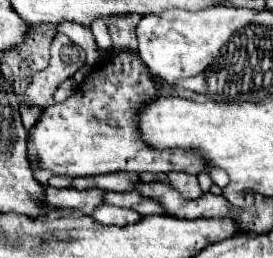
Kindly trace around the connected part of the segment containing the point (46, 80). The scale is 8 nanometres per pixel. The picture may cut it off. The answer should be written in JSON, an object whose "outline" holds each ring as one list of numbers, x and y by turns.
{"outline":[[56,34,52,40,50,48,50,66,38,74,34,74,28,90,26,90,26,100,30,100,34,106,46,108,54,100,56,88,66,80,72,78,86,62,86,54,80,46,70,42,70,38]]}

